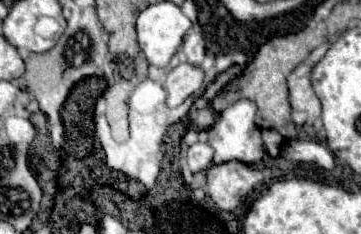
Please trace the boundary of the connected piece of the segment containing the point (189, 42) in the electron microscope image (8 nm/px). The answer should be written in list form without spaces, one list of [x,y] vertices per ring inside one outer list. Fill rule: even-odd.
[[[195,24],[195,32],[193,34],[185,36],[183,46],[181,46],[181,52],[183,52],[185,60],[191,66],[201,66],[201,62],[205,58],[205,40],[203,40],[203,34],[201,34],[199,24]]]

